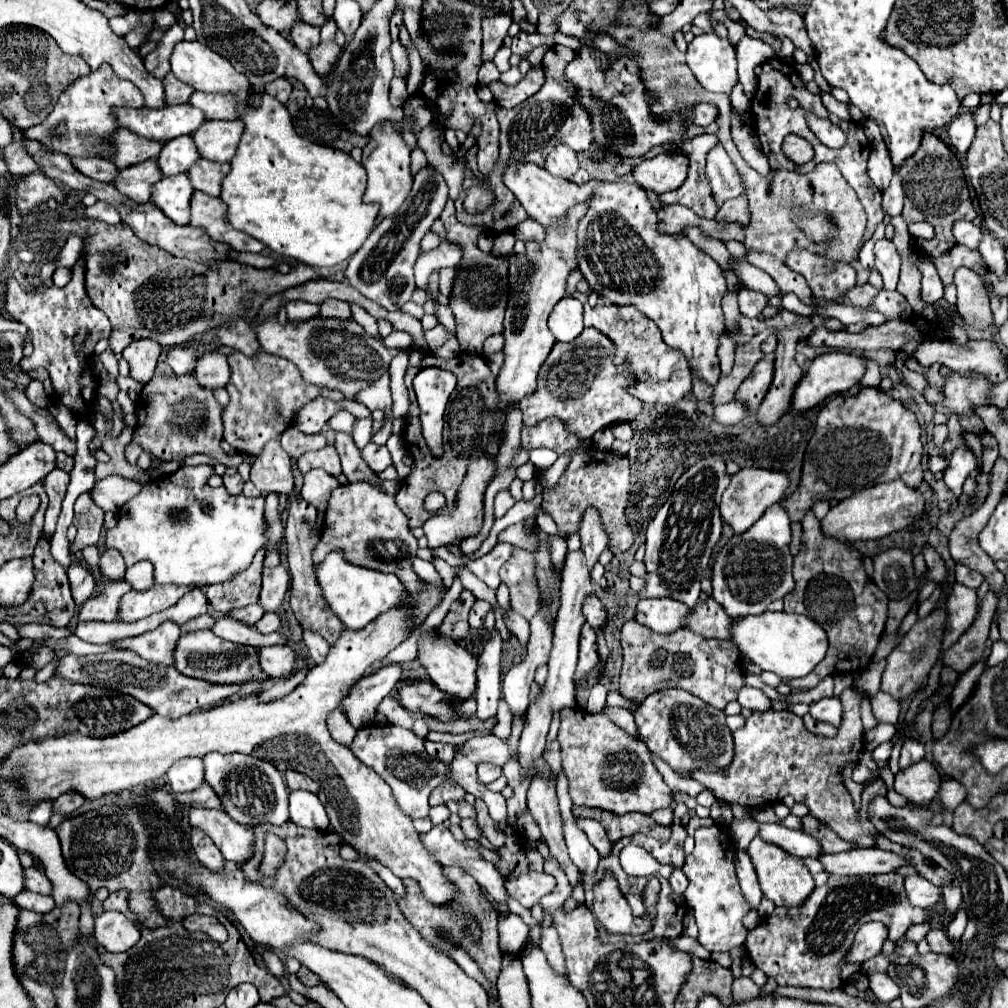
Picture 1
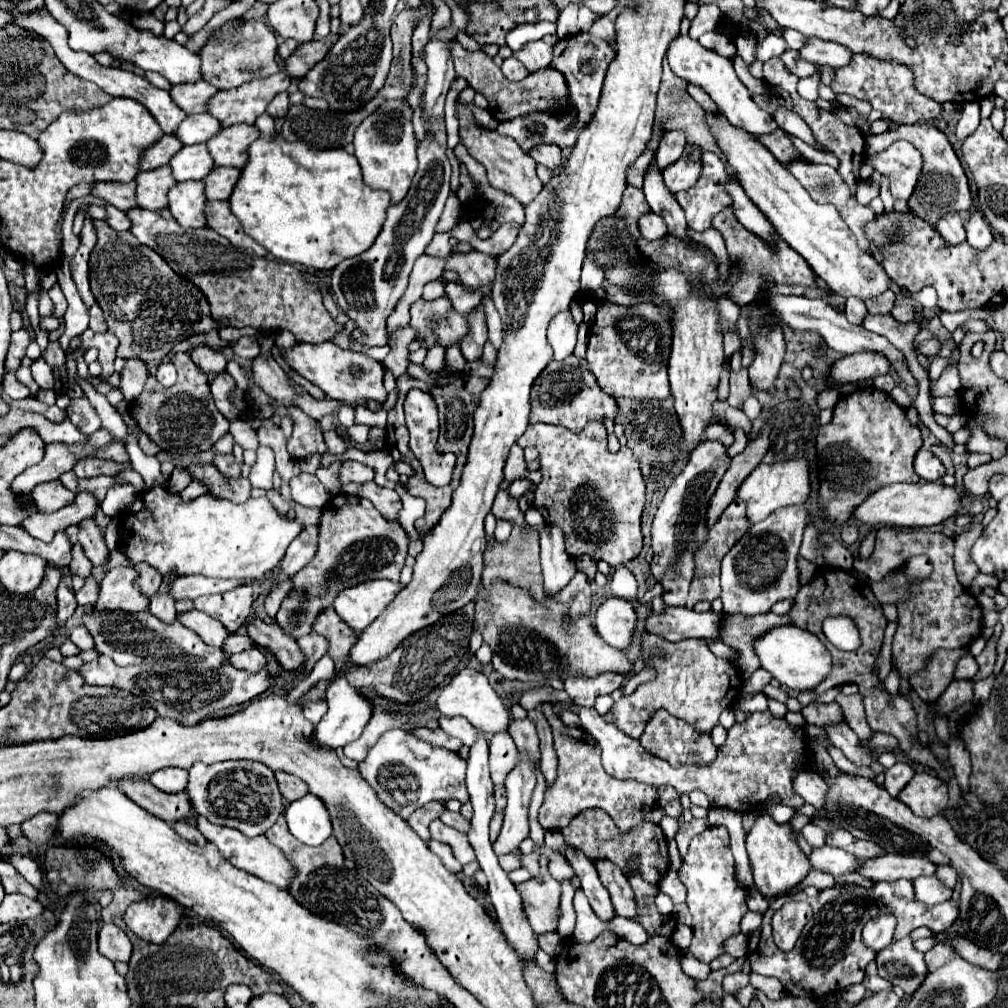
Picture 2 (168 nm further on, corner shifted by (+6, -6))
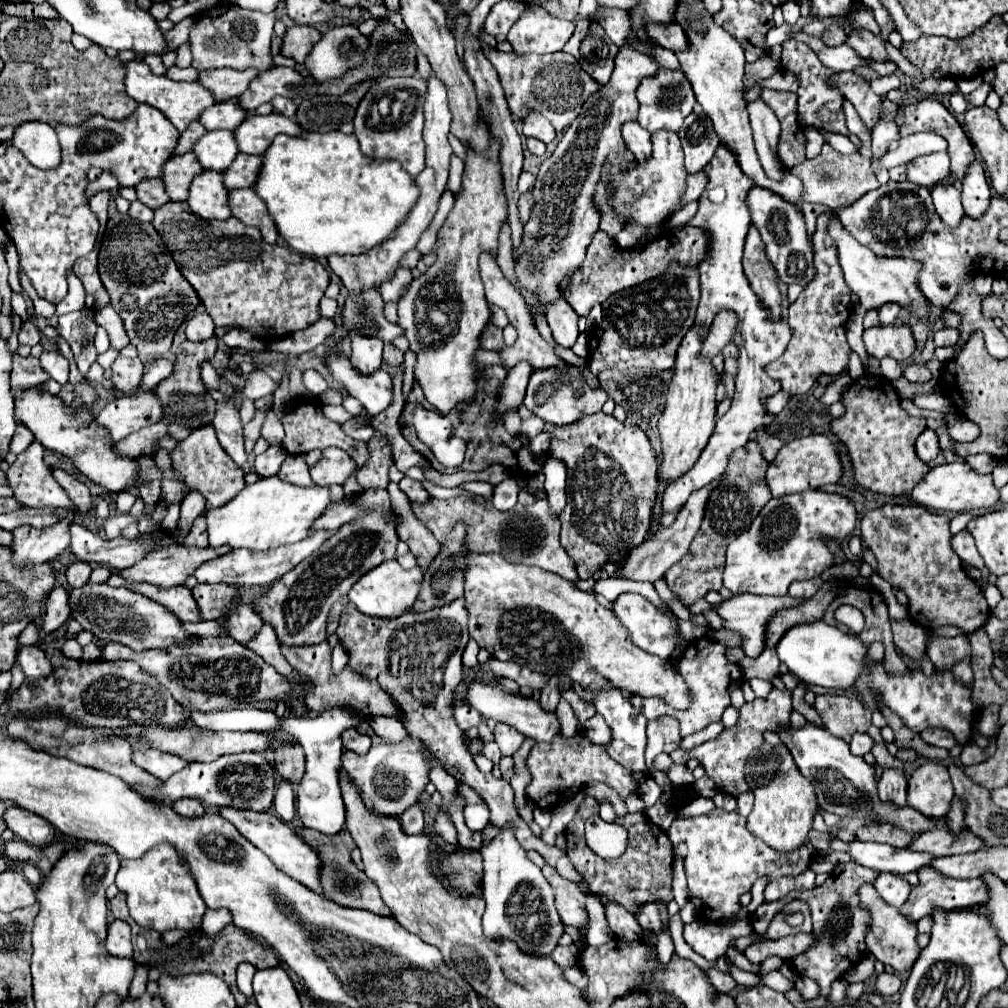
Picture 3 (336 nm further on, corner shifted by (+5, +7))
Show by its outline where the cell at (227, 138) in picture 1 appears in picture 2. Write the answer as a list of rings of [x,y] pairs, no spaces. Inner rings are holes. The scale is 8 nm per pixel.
[[[236,124],[220,130],[210,142],[206,142],[216,166],[246,166],[246,148],[258,140],[258,128],[250,124]]]

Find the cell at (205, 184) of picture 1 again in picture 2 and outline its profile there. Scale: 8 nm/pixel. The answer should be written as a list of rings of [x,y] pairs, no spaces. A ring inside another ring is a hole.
[[[218,166],[214,168],[206,178],[206,198],[208,200],[228,200],[232,190],[234,190],[234,182],[238,182],[240,178],[240,168],[224,168]]]

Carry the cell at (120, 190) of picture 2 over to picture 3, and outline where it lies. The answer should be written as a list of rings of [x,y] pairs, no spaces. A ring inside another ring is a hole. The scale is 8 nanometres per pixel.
[[[143,179],[135,185],[137,191],[137,201],[145,203],[149,209],[157,209],[159,205],[167,203],[169,197],[167,193],[163,193],[163,183],[159,179]]]

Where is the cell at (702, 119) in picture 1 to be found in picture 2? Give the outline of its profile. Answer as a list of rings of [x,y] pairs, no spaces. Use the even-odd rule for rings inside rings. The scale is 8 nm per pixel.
[[[680,130],[666,132],[660,140],[658,150],[656,150],[656,166],[660,170],[664,170],[666,166],[674,164],[674,160],[678,160],[680,154],[682,154],[684,144],[686,144],[686,136]]]

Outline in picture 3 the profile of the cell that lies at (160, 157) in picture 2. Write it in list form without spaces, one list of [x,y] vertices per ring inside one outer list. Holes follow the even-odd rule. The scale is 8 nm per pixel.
[[[193,121],[193,123],[179,135],[173,153],[175,153],[175,155],[179,155],[179,153],[187,153],[187,151],[191,149],[191,145],[193,145],[203,133],[205,133],[203,125],[199,125],[199,121]]]

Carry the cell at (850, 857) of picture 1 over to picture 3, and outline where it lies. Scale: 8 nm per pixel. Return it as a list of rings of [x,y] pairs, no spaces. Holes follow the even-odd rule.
[[[939,825],[939,829],[933,829],[931,833],[921,833],[915,837],[907,849],[929,853],[931,857],[947,857],[947,855],[959,855],[959,853],[971,853],[983,847],[983,841],[977,837],[971,837],[971,831],[965,829],[959,837],[951,835],[947,825]]]

